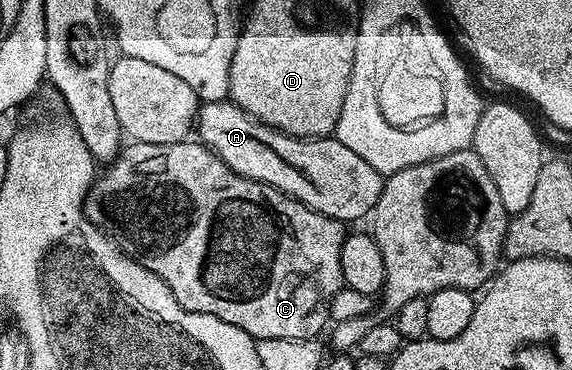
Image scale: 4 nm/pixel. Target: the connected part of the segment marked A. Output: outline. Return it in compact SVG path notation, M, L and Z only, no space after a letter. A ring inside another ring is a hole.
M231 101L203 104L200 114L196 116L195 130L198 132L199 142L208 147L226 165L230 165L234 173L277 187L282 193L299 199L301 203L326 217L349 221L348 219L360 219L363 215L364 218L371 216L374 205L384 188L382 176L373 167L366 165L366 161L362 161L362 157L358 157L354 149L346 149L342 141L334 137L299 139L293 135L287 135L258 122L250 113L246 113L238 104Z

